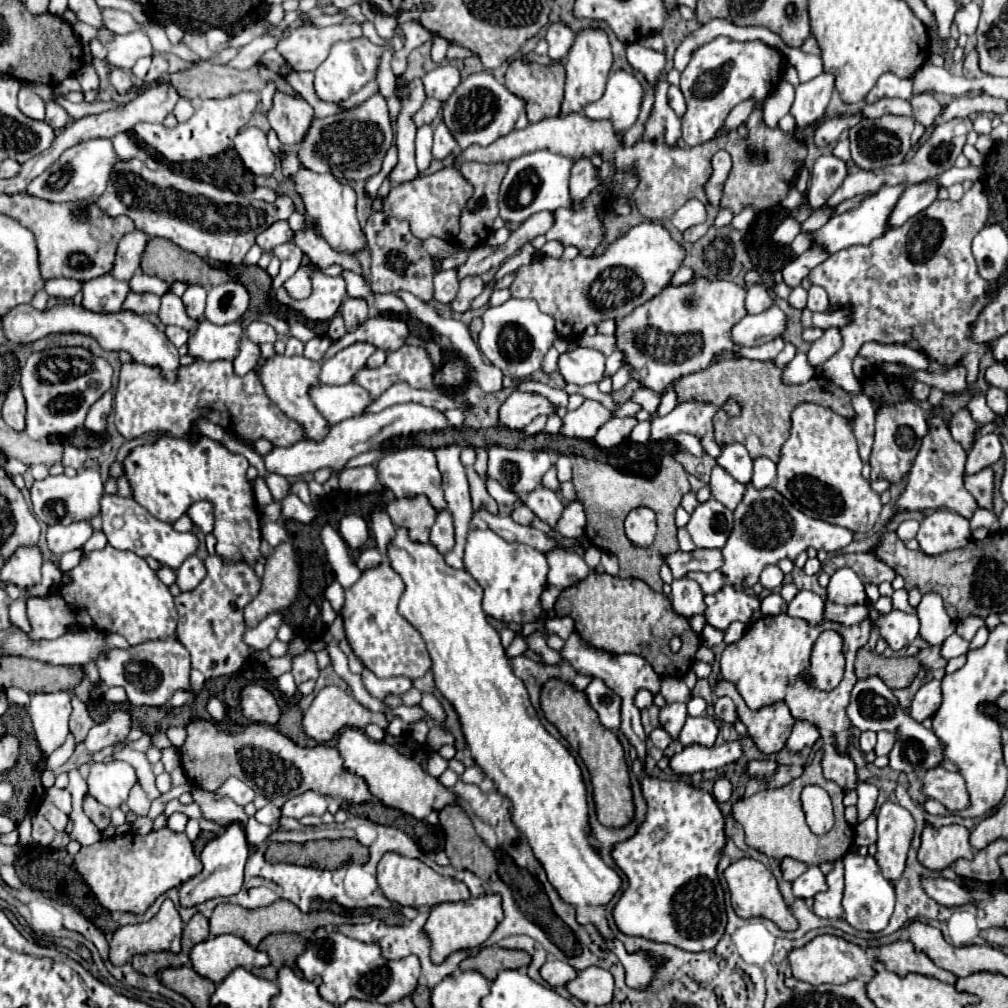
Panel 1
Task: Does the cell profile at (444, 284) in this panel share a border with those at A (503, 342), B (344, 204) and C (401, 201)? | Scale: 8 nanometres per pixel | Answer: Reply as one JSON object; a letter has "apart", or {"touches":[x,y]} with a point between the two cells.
{"A":"apart","B":"apart","C":"apart"}

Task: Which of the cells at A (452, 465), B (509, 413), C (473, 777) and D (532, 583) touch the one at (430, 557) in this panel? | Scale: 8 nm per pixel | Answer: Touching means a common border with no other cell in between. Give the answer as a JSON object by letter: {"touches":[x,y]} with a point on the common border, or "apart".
{"A":{"touches":[451,566]},"B":"apart","C":{"touches":[481,770]},"D":{"touches":[480,589]}}

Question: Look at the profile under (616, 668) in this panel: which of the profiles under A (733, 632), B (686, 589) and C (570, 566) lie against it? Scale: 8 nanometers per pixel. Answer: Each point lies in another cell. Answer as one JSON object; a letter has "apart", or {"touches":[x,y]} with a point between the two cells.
{"A":"apart","B":"apart","C":"apart"}

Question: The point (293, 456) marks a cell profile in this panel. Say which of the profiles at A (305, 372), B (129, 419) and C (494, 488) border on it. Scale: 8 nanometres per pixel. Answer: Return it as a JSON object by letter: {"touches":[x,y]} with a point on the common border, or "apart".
{"A":{"touches":[318,440]},"B":{"touches":[288,446]},"C":"apart"}

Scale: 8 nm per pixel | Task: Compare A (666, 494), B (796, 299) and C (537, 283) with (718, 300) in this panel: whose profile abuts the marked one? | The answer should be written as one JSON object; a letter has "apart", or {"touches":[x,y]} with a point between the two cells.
{"A":"apart","B":"apart","C":{"touches":[643,303]}}

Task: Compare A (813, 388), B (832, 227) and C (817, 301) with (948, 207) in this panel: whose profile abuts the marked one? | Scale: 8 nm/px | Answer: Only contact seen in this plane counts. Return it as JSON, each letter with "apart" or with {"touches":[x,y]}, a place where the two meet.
{"A":{"touches":[843,390]},"B":{"touches":[860,244]},"C":{"touches":[825,292]}}

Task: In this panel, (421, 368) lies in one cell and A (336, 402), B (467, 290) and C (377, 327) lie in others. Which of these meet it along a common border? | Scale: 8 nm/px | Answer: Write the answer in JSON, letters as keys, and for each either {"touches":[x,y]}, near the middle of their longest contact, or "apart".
{"A":{"touches":[365,388]},"B":"apart","C":{"touches":[398,348]}}

